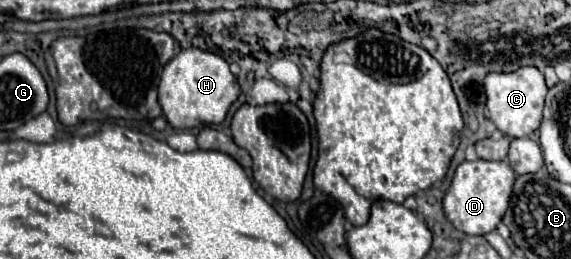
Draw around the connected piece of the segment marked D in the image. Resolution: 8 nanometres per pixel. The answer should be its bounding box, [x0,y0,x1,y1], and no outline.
[442,160,514,236]

